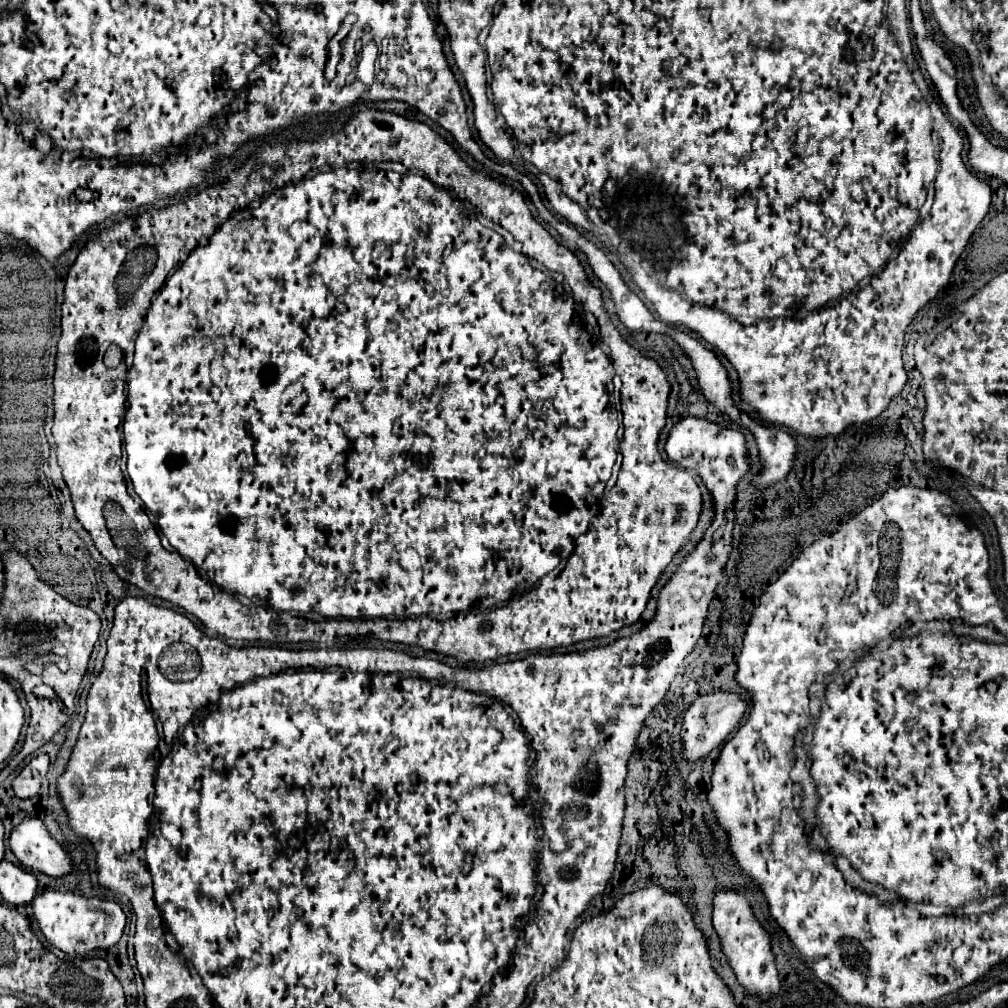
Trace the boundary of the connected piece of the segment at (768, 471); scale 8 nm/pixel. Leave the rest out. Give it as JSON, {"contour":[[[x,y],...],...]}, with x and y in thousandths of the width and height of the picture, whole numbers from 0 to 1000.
{"contour":[[[738,409],[734,412],[733,422],[742,425],[750,433],[758,458],[758,466],[748,474],[748,478],[752,482],[762,482],[776,476],[786,466],[786,460],[792,452],[790,437],[782,429],[756,422]]]}

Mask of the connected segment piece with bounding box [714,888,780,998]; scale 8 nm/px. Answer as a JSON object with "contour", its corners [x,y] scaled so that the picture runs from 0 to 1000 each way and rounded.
{"contour":[[[712,881],[710,889],[708,889],[708,921],[716,933],[716,942],[722,948],[732,974],[742,984],[754,986],[758,990],[768,988],[774,982],[774,972],[772,972],[768,946],[764,940],[764,927],[748,911],[748,905],[746,905],[742,893],[728,883]]]}

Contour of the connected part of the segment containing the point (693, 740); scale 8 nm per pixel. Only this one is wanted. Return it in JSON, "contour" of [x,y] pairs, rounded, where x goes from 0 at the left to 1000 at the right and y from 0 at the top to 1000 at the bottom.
{"contour":[[[708,687],[694,690],[679,708],[679,718],[677,718],[677,734],[679,734],[679,750],[683,754],[692,754],[706,746],[736,714],[738,706],[742,702],[742,696],[728,687]]]}

